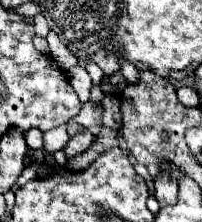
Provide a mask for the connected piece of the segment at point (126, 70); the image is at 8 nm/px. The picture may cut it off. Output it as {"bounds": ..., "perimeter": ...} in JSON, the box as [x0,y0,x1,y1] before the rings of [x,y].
{"bounds":[118,57,138,83],"perimeter":[[[118,57],[118,63],[120,63],[120,75],[128,81],[128,83],[136,83],[138,81],[138,69],[130,63],[130,61],[126,61],[126,59],[122,59],[122,57]]]}

